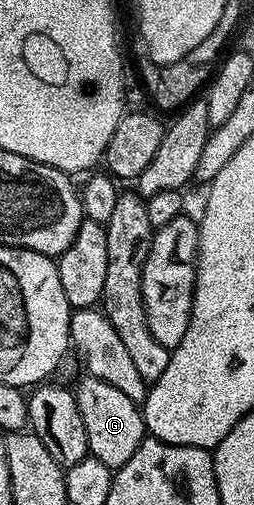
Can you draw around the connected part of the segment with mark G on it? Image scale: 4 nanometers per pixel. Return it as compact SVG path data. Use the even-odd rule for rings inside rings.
M83 376L73 393L77 400L77 408L81 408L81 420L85 420L85 436L89 436L87 449L90 457L101 460L101 464L118 468L124 466L137 452L137 448L145 437L143 412L140 403L129 400L125 392L113 388L113 384L105 384L105 380L97 380Z

